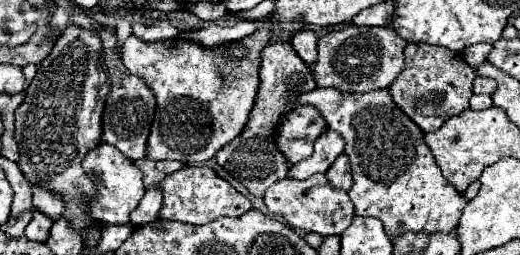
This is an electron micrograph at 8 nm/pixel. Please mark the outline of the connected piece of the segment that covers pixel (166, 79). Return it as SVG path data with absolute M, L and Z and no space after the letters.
M257 29L237 41L237 47L245 47L247 53L245 57L233 59L229 45L203 47L181 37L161 43L143 43L131 35L123 45L123 65L129 67L133 75L141 77L157 99L147 143L147 159L201 163L213 159L225 143L237 137L255 103L261 53L271 39L271 29Z

